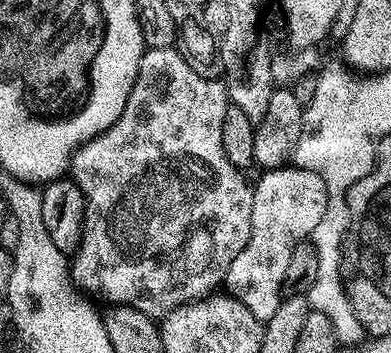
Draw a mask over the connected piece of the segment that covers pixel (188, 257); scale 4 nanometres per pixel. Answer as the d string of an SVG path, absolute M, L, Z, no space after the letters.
M157 48L144 49L141 64L137 72L137 80L133 84L133 92L129 92L129 100L125 104L125 112L105 132L96 138L84 142L71 156L70 177L79 185L85 198L85 214L83 216L83 235L79 241L79 249L74 251L70 259L71 280L80 291L96 290L104 294L116 307L132 306L145 312L150 318L163 320L180 306L197 302L208 297L227 276L229 264L237 260L237 252L249 244L249 232L253 220L253 186L248 175L237 169L225 156L225 148L221 148L221 120L225 120L225 108L229 101L227 87L222 81L206 78L193 68L189 68L186 58L178 49Z

